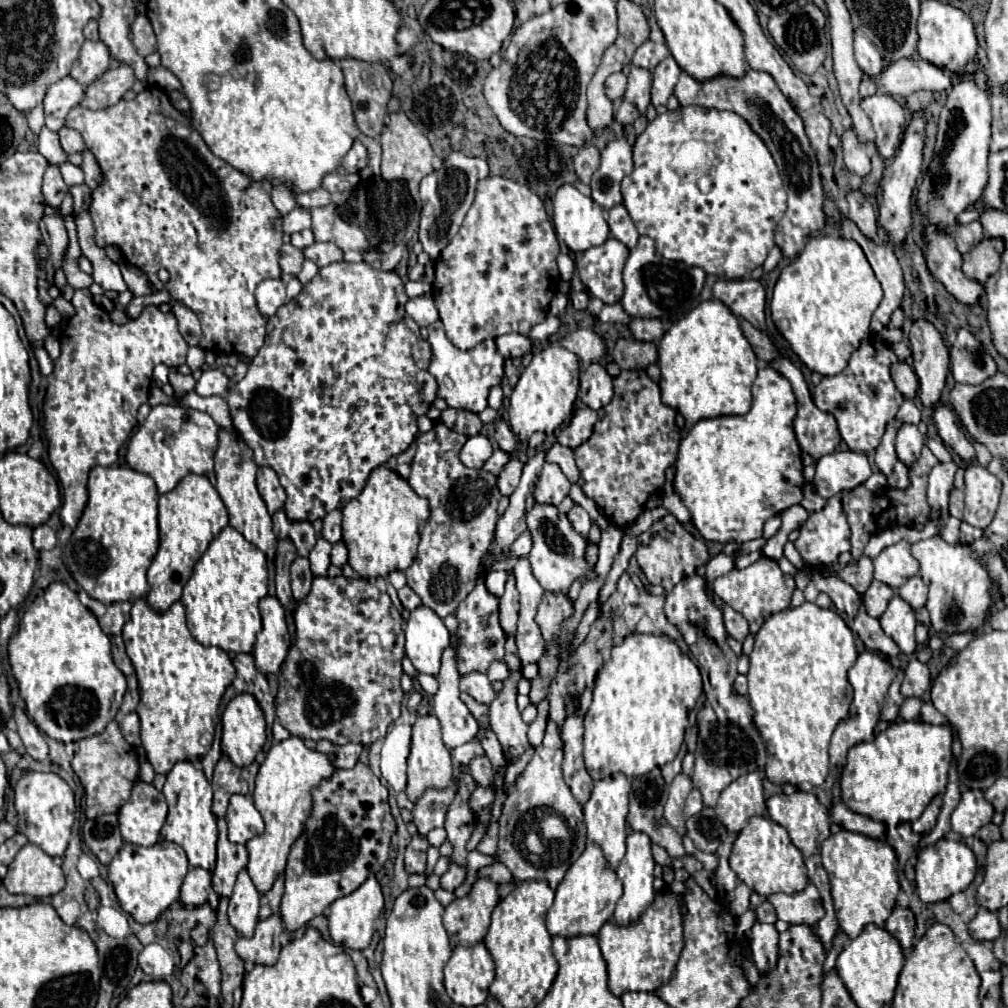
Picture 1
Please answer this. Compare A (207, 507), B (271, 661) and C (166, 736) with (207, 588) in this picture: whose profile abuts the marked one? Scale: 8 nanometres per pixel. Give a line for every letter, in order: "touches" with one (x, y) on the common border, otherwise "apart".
A: touches (199, 558)
B: touches (260, 619)
C: touches (193, 635)

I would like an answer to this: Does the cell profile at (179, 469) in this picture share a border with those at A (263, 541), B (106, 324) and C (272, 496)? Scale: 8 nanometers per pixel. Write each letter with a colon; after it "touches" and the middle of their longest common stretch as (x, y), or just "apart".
A: touches (215, 449)
B: touches (130, 435)
C: apart

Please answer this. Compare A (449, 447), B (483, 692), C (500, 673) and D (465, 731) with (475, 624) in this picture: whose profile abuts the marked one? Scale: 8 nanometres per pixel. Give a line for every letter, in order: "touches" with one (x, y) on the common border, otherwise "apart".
A: touches (467, 595)
B: touches (474, 670)
C: touches (492, 662)
D: touches (460, 643)

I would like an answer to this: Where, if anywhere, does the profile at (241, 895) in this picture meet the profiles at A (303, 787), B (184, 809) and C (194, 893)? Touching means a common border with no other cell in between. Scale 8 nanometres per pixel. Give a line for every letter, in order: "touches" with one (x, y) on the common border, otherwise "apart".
A: touches (252, 881)
B: apart
C: apart

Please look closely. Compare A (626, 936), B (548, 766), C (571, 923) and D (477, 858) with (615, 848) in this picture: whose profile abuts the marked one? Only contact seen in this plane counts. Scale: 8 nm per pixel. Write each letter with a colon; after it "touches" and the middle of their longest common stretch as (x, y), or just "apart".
A: apart
B: touches (584, 822)
C: touches (603, 854)
D: apart

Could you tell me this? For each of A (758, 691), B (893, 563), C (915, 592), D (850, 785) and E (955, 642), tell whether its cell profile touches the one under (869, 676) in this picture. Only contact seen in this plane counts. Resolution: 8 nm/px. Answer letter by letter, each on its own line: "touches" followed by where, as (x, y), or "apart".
A: touches (852, 692)
B: apart
C: apart
D: touches (852, 747)
E: apart

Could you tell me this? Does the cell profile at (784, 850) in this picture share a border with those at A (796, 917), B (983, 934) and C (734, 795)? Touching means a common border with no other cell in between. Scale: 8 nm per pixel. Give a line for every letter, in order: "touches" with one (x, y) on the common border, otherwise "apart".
A: touches (788, 893)
B: apart
C: touches (748, 820)

